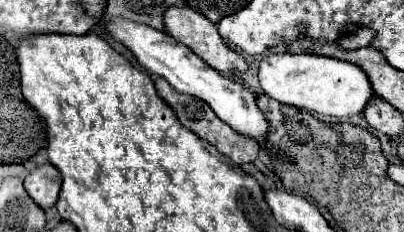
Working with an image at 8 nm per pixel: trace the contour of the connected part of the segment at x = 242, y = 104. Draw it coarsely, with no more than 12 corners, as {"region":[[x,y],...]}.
{"region":[[110,19],[106,31],[150,73],[190,93],[266,153],[254,93],[172,35]]}

